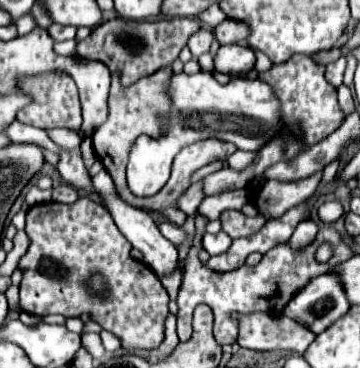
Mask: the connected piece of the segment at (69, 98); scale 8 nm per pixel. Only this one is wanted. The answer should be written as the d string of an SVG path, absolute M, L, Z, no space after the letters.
M47 72L45 76L33 76L33 80L25 80L21 84L23 92L29 92L33 96L33 104L25 106L19 114L17 120L23 124L31 124L37 128L69 128L69 130L79 130L73 126L81 126L81 106L79 106L79 94L73 78L65 72Z

